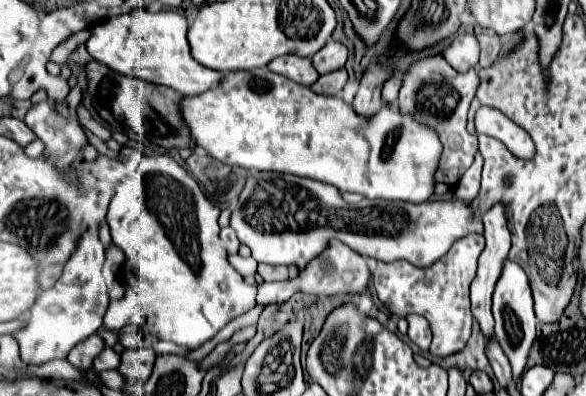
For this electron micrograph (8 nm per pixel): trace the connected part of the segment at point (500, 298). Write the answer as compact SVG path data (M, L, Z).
M506 258L500 276L502 278L496 282L494 300L492 300L492 314L496 320L496 340L502 346L504 354L510 358L514 380L518 380L526 368L528 350L536 338L536 314L532 308L532 292L524 270L516 262Z

